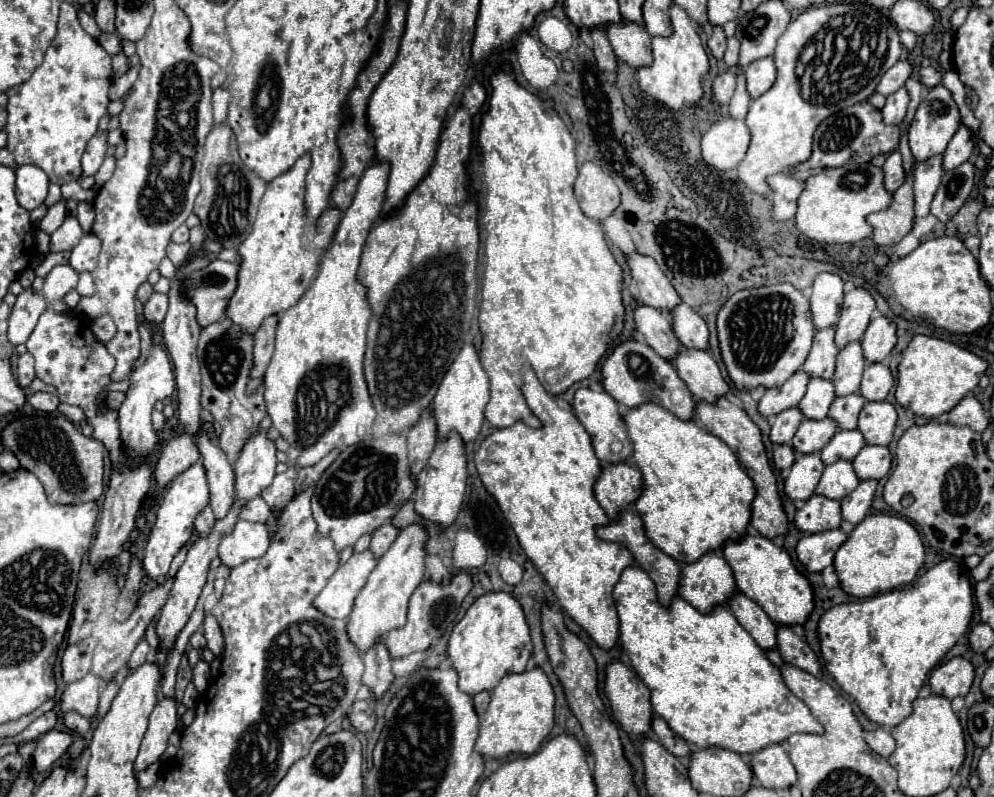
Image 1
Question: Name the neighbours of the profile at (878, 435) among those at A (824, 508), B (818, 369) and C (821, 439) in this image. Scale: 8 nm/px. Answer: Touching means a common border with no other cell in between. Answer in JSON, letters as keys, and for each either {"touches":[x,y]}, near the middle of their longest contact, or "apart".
{"A":"apart","B":"apart","C":"apart"}

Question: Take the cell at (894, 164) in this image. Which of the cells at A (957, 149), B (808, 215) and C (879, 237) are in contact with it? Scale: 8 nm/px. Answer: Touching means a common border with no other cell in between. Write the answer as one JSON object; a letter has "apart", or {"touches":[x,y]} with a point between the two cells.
{"A":"apart","B":{"touches":[883,181]},"C":{"touches":[901,184]}}

